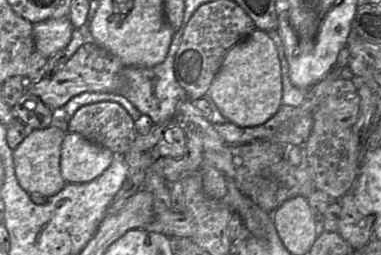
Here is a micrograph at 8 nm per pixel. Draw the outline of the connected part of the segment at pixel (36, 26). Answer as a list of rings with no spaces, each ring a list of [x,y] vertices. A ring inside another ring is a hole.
[[[68,17],[50,18],[32,24],[34,49],[46,58],[65,50],[74,30]]]

